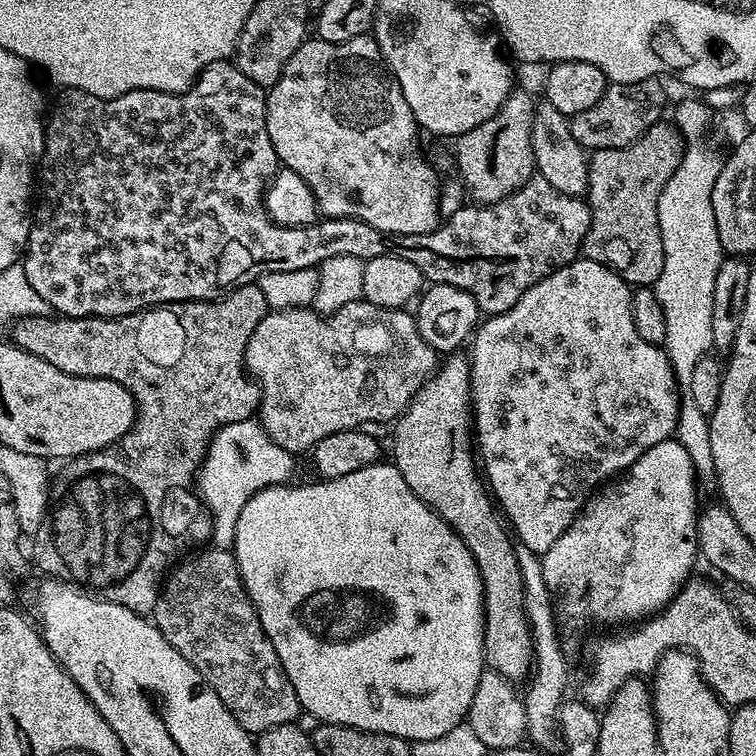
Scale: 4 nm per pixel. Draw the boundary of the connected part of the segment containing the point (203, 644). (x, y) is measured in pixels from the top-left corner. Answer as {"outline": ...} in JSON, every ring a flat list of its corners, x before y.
{"outline":[[215,546,209,549,198,556,183,559,171,569,156,600,153,624,172,648,178,650,202,674,203,680,247,732,259,734,274,726,299,721,302,709,298,694,294,694,294,686,280,665,277,651,262,630,256,608,241,582,235,555,229,549]]}

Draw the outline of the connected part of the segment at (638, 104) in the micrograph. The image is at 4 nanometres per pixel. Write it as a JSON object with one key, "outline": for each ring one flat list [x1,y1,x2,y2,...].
{"outline":[[659,79,643,80,642,82,630,82,629,84,609,83,607,90,582,114,574,114,570,117,568,125,570,134,583,146,585,150,598,148,621,148,630,146,650,126,661,123,664,112,664,88]]}

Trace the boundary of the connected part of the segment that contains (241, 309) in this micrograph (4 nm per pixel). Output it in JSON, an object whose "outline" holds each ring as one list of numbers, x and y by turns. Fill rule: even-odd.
{"outline":[[253,282,233,288,218,300,182,300,175,304,152,306,129,316,115,316,112,320,107,320,105,316,31,316,11,325,10,336,17,348,24,348,30,354,50,362,50,366,58,366,58,370,66,370,66,374,101,376,126,386,136,403,136,421,115,446,96,451,96,466,104,468,104,464,110,464,110,476,122,482,126,482,126,476,132,476,134,470,134,482,144,490,158,494,162,492,160,460,164,462,164,456,160,454,164,454,164,448,170,448,170,434,184,434,186,428,190,434,194,426,186,422,204,422,206,416,214,416,220,422,229,424,251,420,257,415,260,387,248,375,244,355,250,334,254,334,254,326,258,326,269,311,259,283]]}

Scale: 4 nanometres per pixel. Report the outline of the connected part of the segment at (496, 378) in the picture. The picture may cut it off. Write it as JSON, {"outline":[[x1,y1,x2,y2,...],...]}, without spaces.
{"outline":[[577,258,530,286,530,290,526,290,526,294,522,294,522,298,518,298,518,302,510,306,510,310,499,312,496,316,488,316,471,337,470,407,474,413,474,440,478,445,478,460,486,477,487,487,503,519,510,525,515,539,537,554,550,550,550,546,554,546,554,542,562,538,562,534,580,513,593,489,603,485,609,478,623,473,650,446,658,446,658,442,669,439,675,433,682,392,663,347,646,342,646,338,642,338,642,334,634,330,632,293,630,285,614,270,587,258]]}

